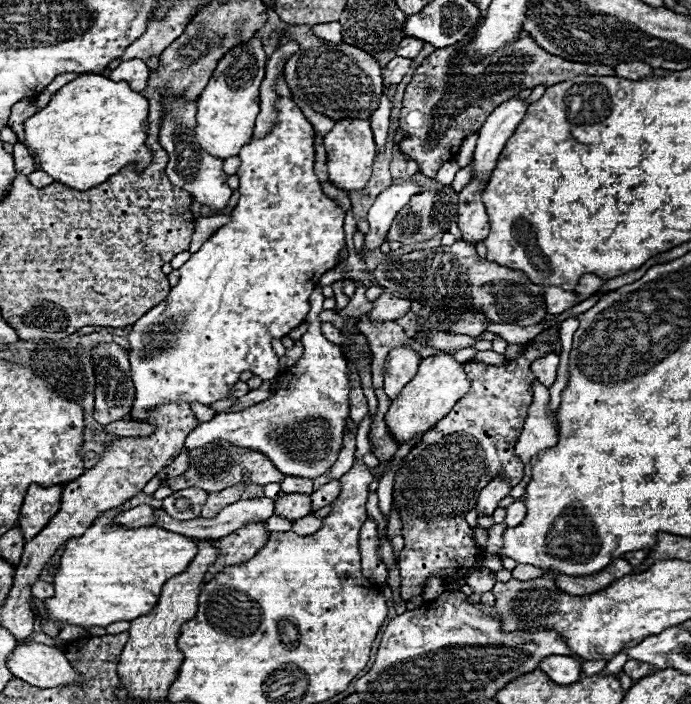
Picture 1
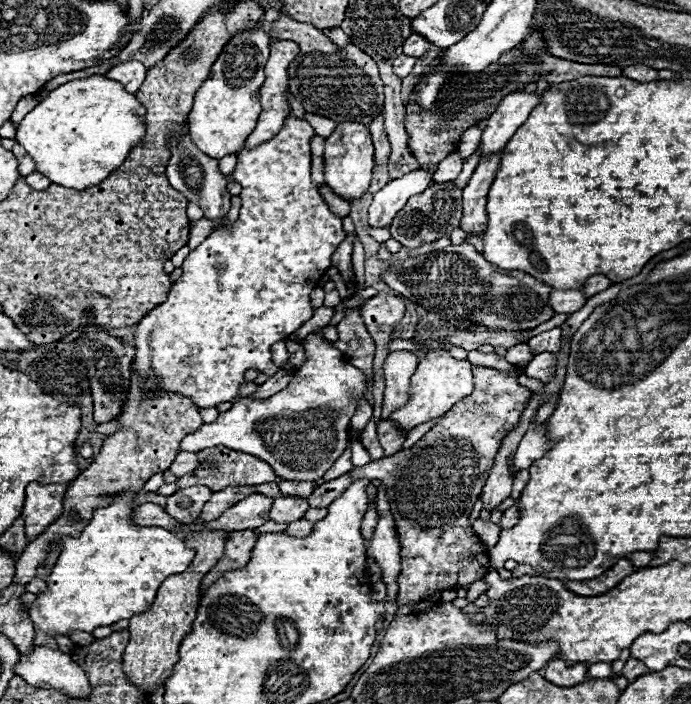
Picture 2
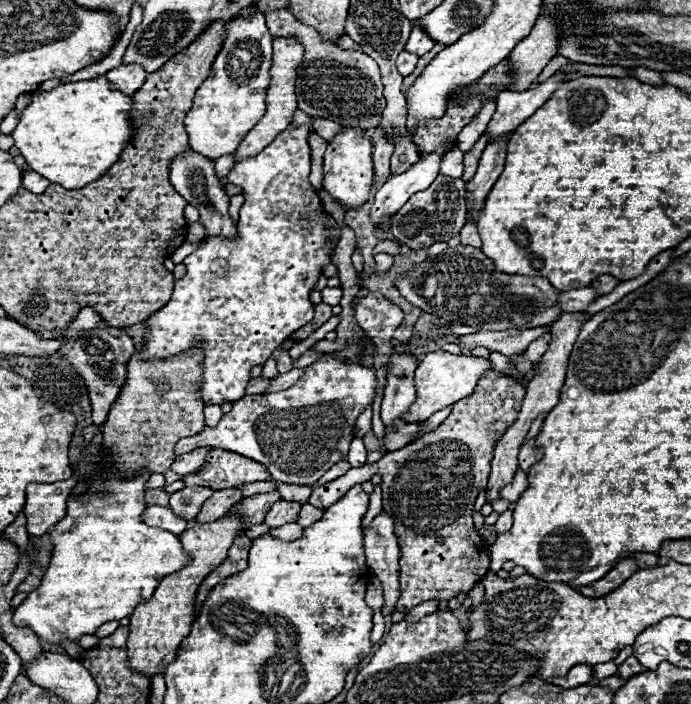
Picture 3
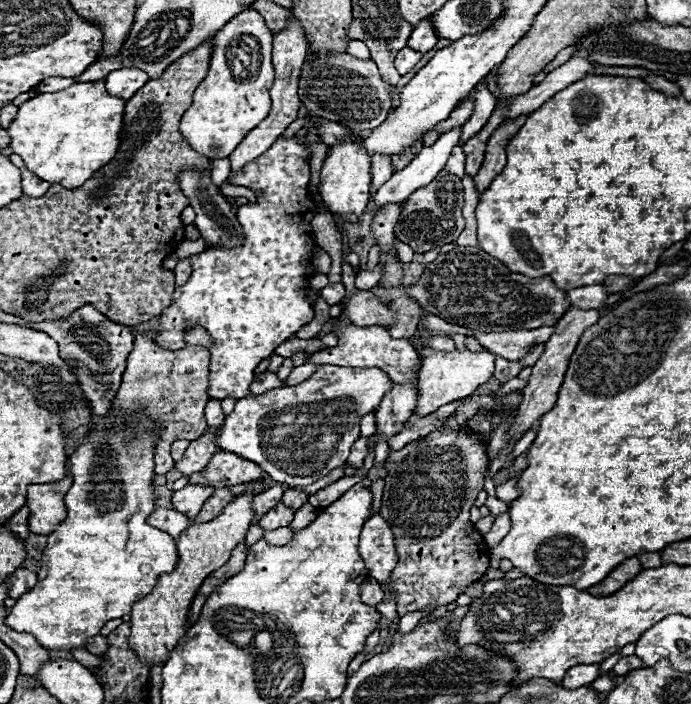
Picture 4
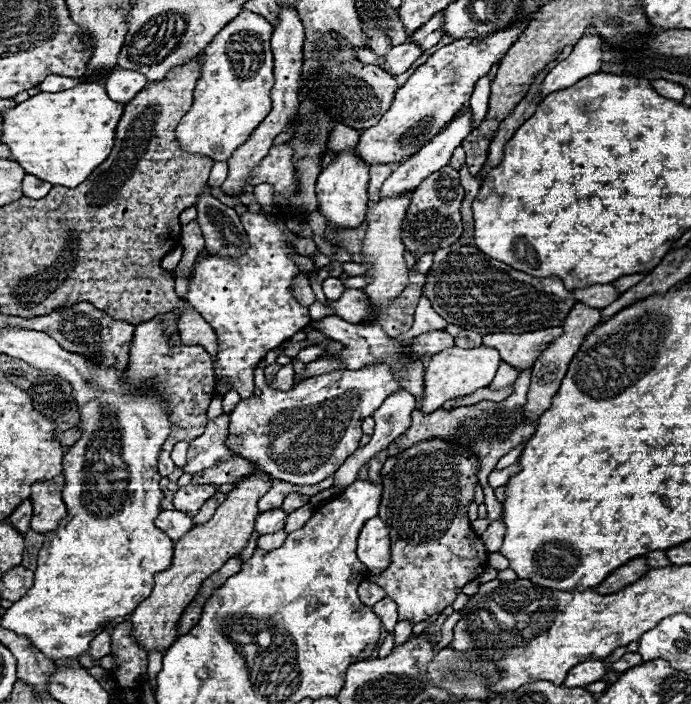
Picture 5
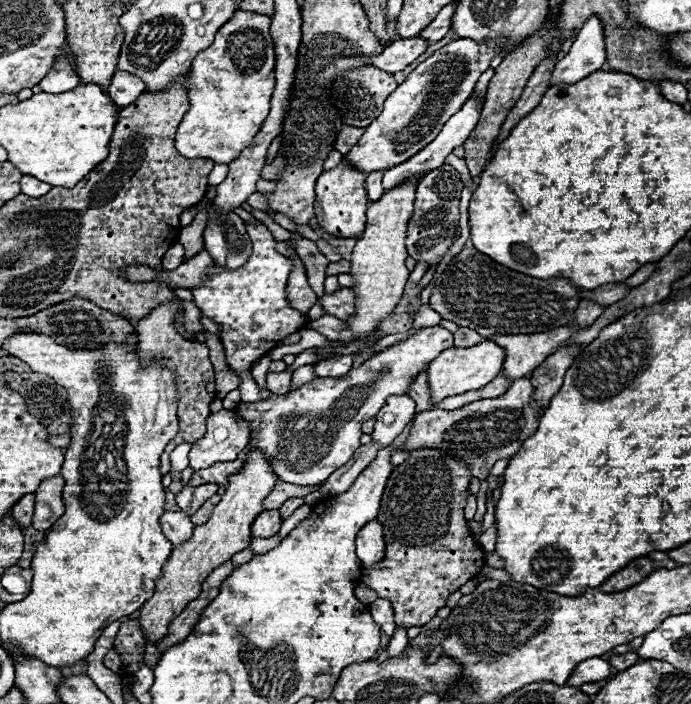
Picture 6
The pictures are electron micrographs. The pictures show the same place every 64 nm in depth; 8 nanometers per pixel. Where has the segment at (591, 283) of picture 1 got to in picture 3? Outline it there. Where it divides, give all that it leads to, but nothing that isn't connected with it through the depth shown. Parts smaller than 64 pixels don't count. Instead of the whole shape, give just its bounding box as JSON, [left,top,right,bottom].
[590,274,622,294]

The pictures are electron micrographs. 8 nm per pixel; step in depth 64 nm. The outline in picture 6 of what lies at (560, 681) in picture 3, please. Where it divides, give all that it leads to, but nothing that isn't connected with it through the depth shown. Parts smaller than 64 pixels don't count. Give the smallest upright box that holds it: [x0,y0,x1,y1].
[568,658,610,686]

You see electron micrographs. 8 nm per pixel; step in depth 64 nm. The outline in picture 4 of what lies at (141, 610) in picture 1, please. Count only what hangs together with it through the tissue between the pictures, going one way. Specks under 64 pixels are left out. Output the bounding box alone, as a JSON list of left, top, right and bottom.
[4,408,178,652]

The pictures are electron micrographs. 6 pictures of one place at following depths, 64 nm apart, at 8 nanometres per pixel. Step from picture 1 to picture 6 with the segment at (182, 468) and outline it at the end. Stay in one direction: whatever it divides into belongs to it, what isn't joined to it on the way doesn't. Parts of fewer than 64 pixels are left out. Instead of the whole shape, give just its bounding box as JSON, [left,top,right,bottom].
[190,410,250,470]

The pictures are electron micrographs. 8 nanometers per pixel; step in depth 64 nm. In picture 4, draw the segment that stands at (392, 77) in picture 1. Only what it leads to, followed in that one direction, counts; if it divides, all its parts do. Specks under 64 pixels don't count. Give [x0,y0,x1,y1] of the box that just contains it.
[394,48,422,74]

